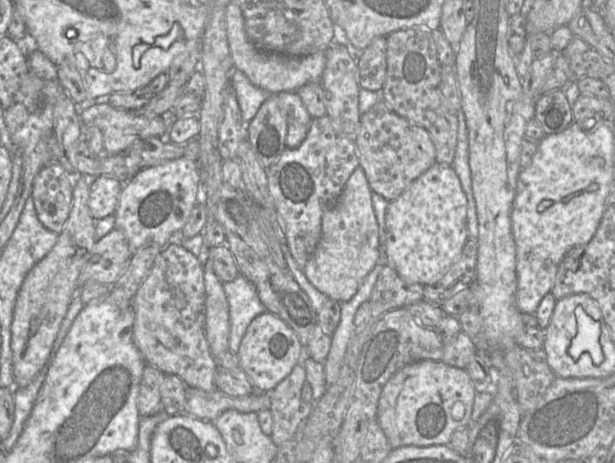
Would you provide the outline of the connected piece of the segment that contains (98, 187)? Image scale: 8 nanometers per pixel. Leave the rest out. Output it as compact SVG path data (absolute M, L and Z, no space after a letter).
M100 175L89 189L88 207L94 220L114 215L124 183L114 176Z

